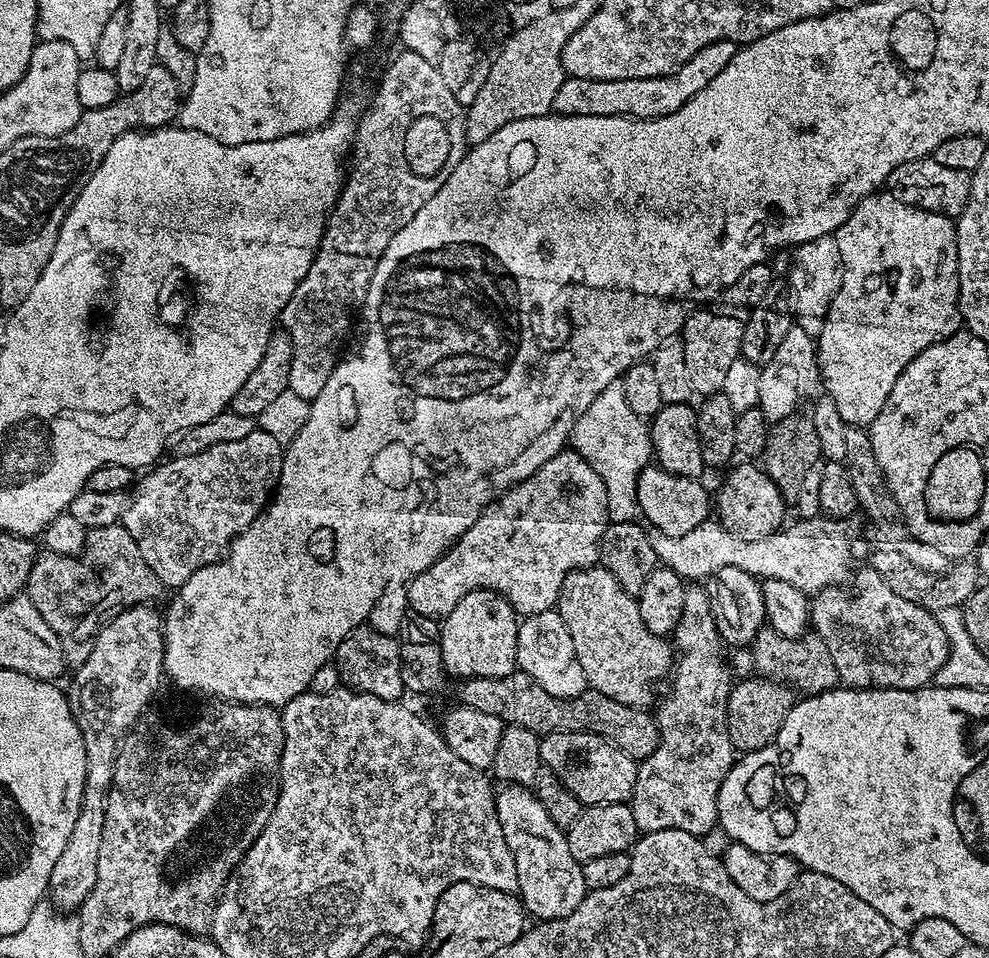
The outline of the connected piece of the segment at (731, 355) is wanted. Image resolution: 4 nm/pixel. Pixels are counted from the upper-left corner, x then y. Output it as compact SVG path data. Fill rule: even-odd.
M708 310L691 312L678 336L679 343L683 344L685 350L686 371L690 386L693 393L701 397L723 392L730 365L741 359L740 347L744 329L744 321L738 318L726 318L715 310L704 311Z

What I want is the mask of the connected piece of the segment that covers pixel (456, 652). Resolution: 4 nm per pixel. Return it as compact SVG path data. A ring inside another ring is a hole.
M490 590L466 594L440 624L438 643L445 673L449 677L461 676L467 682L475 682L478 678L502 678L517 671L519 629L516 612L506 598Z

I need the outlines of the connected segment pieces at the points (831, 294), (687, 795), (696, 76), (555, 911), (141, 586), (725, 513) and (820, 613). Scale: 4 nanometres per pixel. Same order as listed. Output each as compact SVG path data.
M830 235L823 236L822 238L814 238L814 242L797 244L791 256L792 261L788 264L788 281L786 281L786 287L788 290L788 301L792 304L792 318L795 327L806 330L806 334L810 334L813 338L816 338L819 337L822 326L826 322L826 314L831 312L834 298L842 286L842 274L844 273L842 254L838 254L838 242L835 235Z
M692 582L684 593L686 602L674 633L678 659L670 673L672 685L660 709L654 712L660 745L654 754L639 761L630 807L641 833L686 830L686 834L703 838L711 828L717 827L718 794L734 763L734 749L726 726L726 706L734 675L724 661L726 648L710 610L707 587Z
M719 40L694 54L677 72L658 78L618 78L617 80L595 80L568 76L558 86L552 112L557 116L630 116L633 120L653 120L666 114L674 114L686 101L694 98L698 90L718 78L722 70L734 58L738 45L732 40Z
M504 786L496 792L496 813L502 826L502 834L506 838L506 846L510 846L510 854L514 854L514 862L518 866L518 895L525 911L536 920L557 920L568 917L578 910L582 898L589 893L589 888L582 878L581 861L570 854L570 846L565 829L559 828L546 814L546 806L538 802L538 798L527 787Z
M120 522L88 529L88 537L79 556L63 561L68 596L56 596L56 564L58 557L53 552L44 550L37 555L30 570L26 595L30 602L34 602L34 606L38 606L38 614L46 618L50 630L58 634L65 657L70 658L71 663L73 660L76 666L90 654L92 641L100 633L102 622L111 620L125 608L156 602L162 593L158 574L146 566L146 558L142 558L138 542L130 538Z
M737 463L731 469L733 472L721 482L720 493L717 496L715 493L714 512L719 524L730 530L734 538L746 538L746 542L754 542L754 538L766 538L780 531L786 520L786 501L781 485L768 477L759 463L740 463L744 464Z
M870 566L857 571L851 577L852 593L844 592L843 587L824 588L815 593L810 600L810 624L815 635L826 642L834 666L838 666L841 681L849 688L893 688L894 690L915 690L931 685L938 670L946 662L948 642L946 631L939 625L935 612L906 602L899 594L894 594L890 586Z

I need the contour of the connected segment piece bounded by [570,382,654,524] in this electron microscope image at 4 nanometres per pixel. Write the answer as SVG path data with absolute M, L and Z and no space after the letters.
M619 382L606 386L606 390L586 406L578 422L574 422L570 448L591 466L598 478L602 478L609 521L616 524L635 519L639 513L637 480L654 456L652 434L645 417L630 410Z

